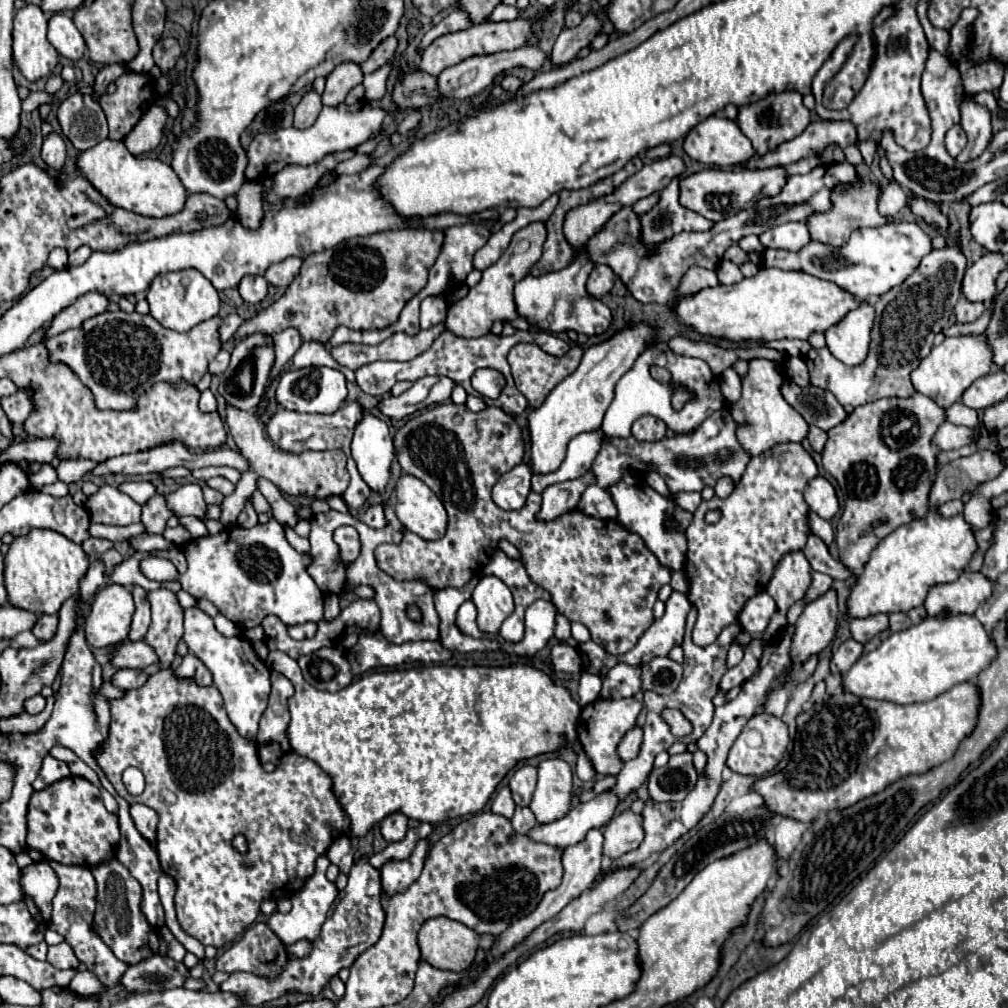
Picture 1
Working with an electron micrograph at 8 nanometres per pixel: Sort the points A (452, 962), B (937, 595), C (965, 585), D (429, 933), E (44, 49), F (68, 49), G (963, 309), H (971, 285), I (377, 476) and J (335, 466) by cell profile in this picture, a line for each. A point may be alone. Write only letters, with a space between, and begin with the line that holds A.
A D
B C
E
F
G
H
I
J

